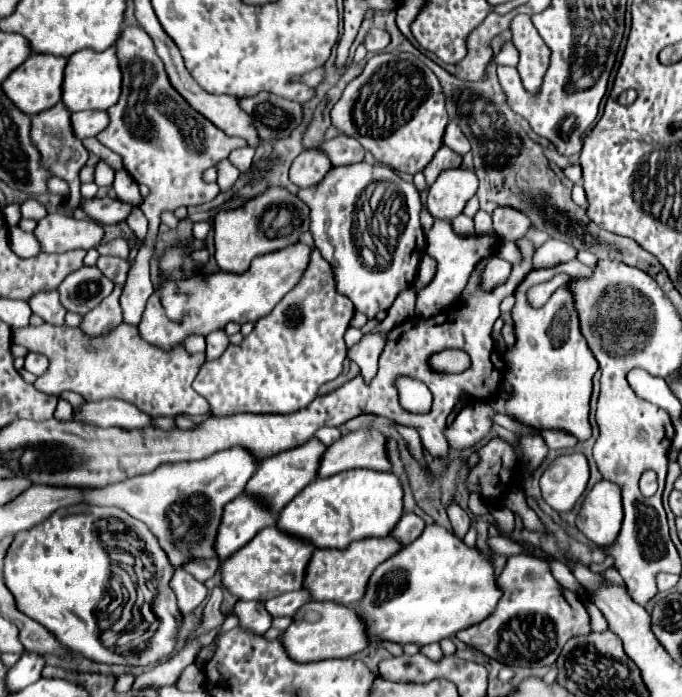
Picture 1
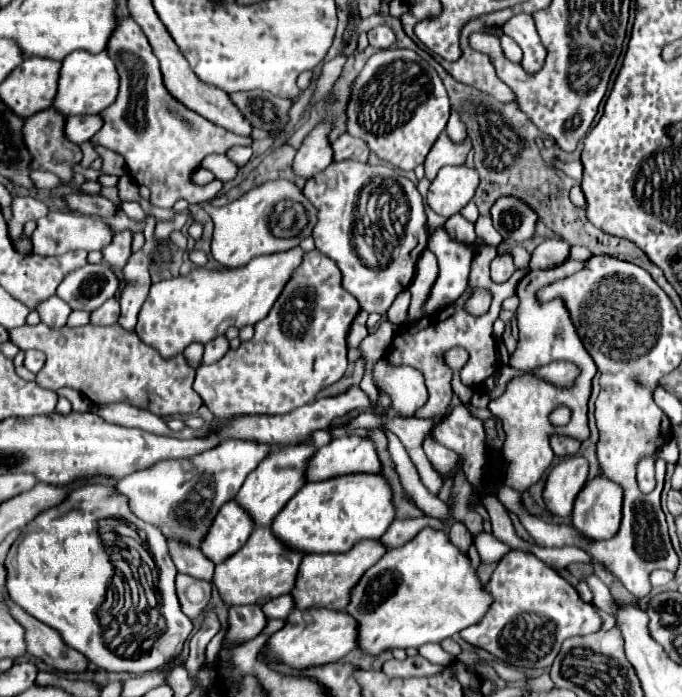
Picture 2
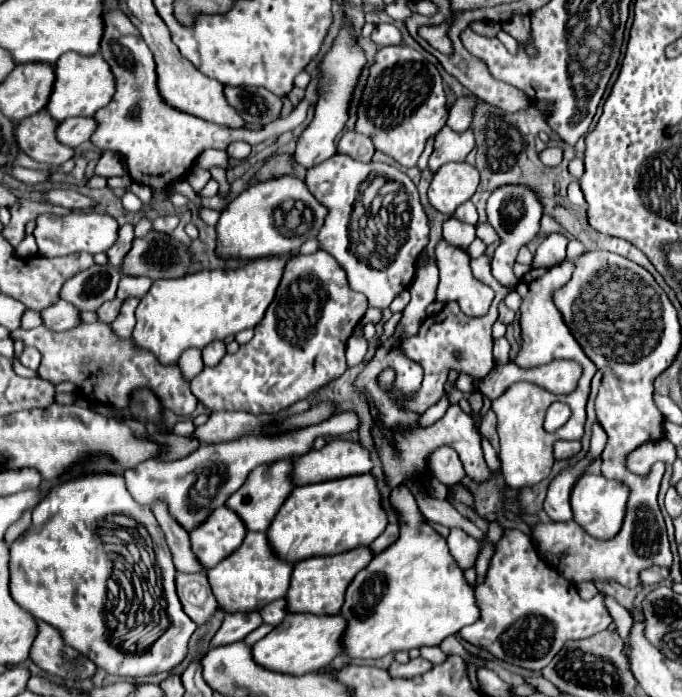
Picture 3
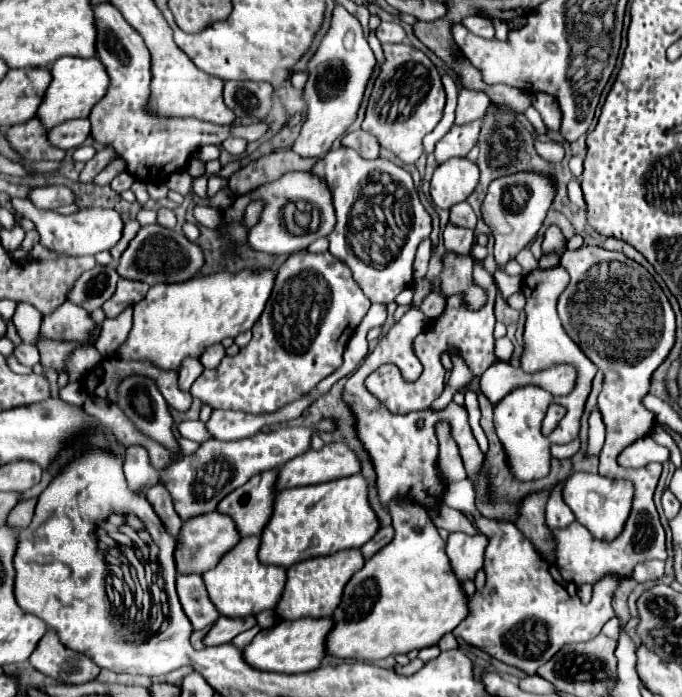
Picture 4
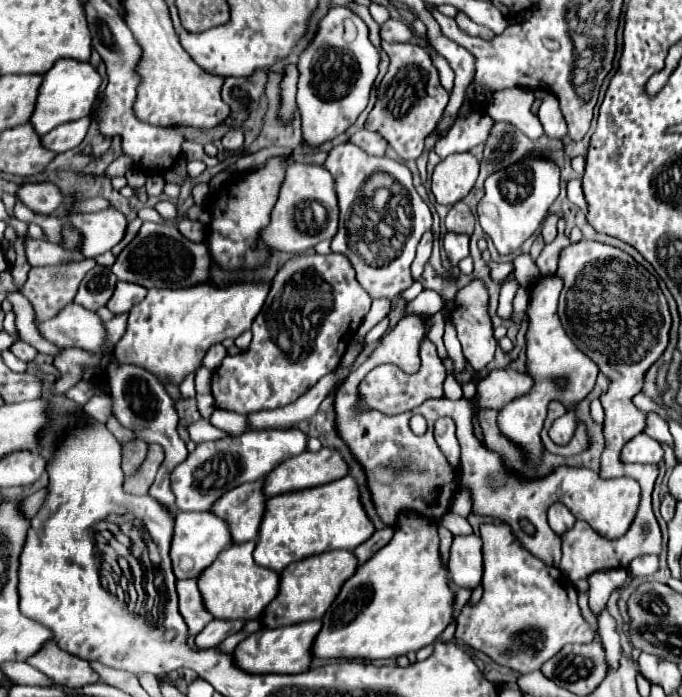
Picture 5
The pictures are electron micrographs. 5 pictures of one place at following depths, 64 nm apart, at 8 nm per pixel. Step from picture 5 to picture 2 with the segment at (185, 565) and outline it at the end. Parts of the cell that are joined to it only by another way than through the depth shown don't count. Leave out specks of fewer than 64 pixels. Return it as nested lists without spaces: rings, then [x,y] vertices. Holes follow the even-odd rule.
[[[232,500],[220,508],[208,536],[204,538],[202,552],[214,564],[220,564],[246,544],[252,530],[254,530],[252,516]]]

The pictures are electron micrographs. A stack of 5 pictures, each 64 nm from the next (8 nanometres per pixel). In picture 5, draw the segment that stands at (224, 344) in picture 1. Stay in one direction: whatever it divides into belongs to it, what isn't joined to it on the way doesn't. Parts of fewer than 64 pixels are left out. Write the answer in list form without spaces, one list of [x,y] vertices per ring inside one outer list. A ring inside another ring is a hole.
[[[214,344],[212,348],[208,348],[208,352],[202,360],[202,366],[208,368],[210,372],[214,372],[220,366],[220,362],[224,360],[224,356],[226,356],[226,348],[222,344]]]

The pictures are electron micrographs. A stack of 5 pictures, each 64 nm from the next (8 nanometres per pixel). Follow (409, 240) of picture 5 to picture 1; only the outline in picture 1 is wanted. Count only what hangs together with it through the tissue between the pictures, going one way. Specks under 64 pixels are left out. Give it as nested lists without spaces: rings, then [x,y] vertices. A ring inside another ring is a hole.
[[[358,162],[330,168],[328,176],[320,184],[301,189],[296,195],[308,204],[309,230],[312,232],[314,246],[332,266],[336,290],[352,300],[356,312],[366,314],[368,320],[376,320],[378,312],[388,310],[396,296],[414,284],[418,264],[426,252],[426,236],[420,226],[422,202],[418,190],[414,188],[414,184],[402,180],[388,166],[372,166],[366,162]]]

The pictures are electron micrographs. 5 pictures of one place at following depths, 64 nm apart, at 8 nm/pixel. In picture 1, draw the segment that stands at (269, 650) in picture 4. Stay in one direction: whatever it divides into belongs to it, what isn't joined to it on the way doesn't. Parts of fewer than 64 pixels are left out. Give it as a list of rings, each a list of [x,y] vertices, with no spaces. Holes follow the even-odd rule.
[[[310,602],[298,610],[294,622],[288,626],[286,634],[280,638],[292,660],[316,662],[326,658],[350,658],[370,646],[370,636],[358,612],[352,606],[342,606],[336,602]]]

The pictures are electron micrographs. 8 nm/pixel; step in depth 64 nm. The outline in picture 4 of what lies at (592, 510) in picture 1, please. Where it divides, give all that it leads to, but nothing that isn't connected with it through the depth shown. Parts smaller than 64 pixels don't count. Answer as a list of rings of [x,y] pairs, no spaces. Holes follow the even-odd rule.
[[[576,472],[564,482],[566,504],[572,508],[576,520],[582,522],[582,526],[586,526],[598,540],[614,540],[622,532],[624,520],[628,520],[632,508],[632,492],[634,488],[628,480],[610,480],[588,472]]]

